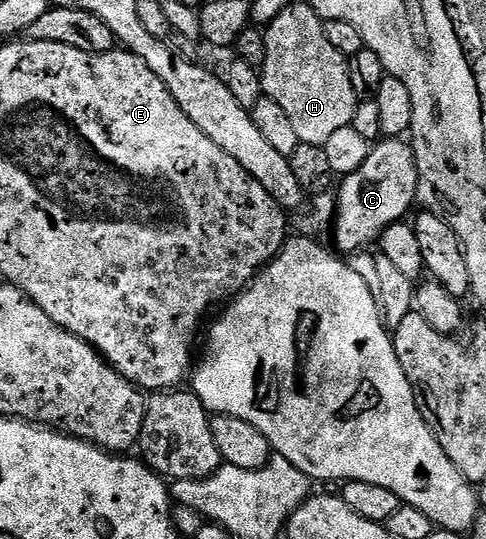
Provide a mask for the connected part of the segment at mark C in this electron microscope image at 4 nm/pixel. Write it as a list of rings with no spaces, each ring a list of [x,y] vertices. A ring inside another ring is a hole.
[[[383,139],[372,148],[369,159],[356,173],[342,178],[337,204],[333,233],[334,248],[343,255],[354,255],[374,246],[390,225],[398,225],[414,206],[419,191],[419,172],[415,152],[403,139]]]

